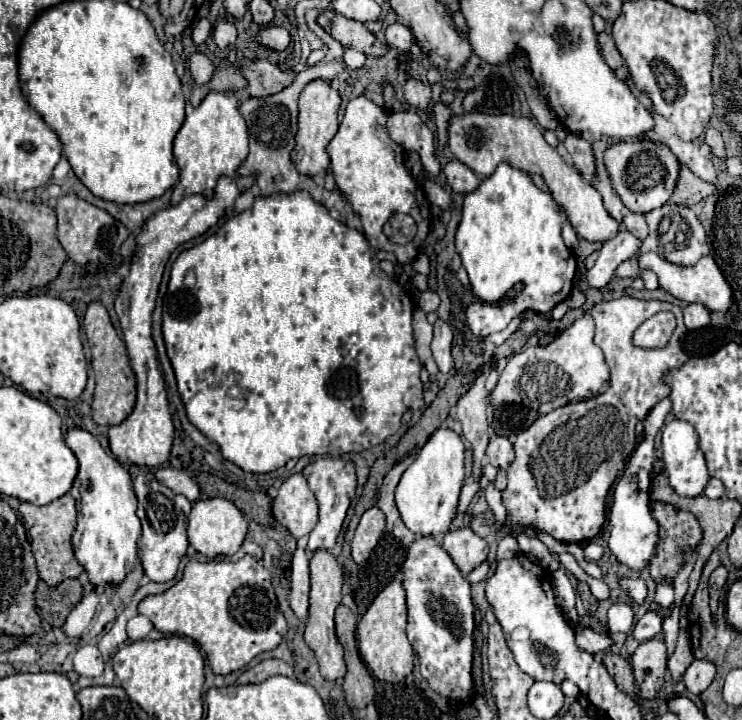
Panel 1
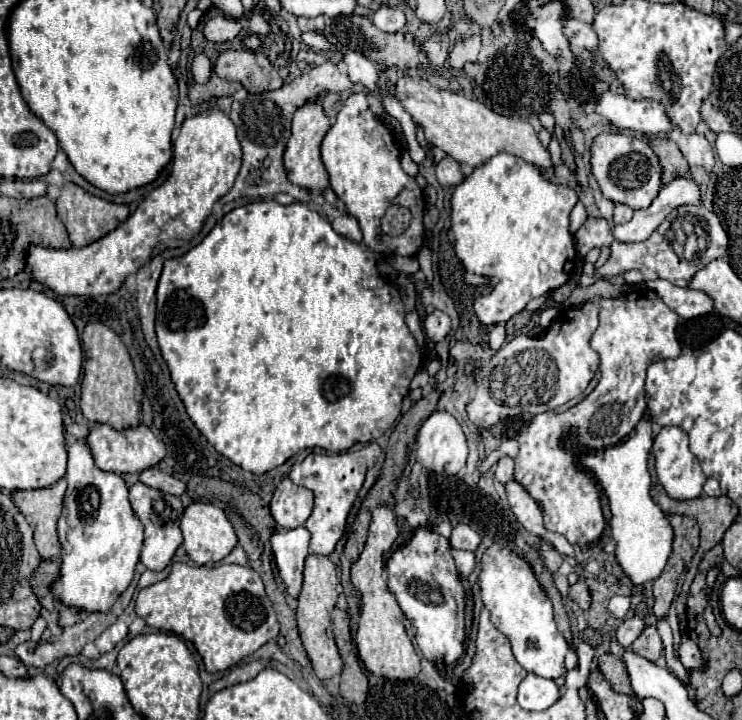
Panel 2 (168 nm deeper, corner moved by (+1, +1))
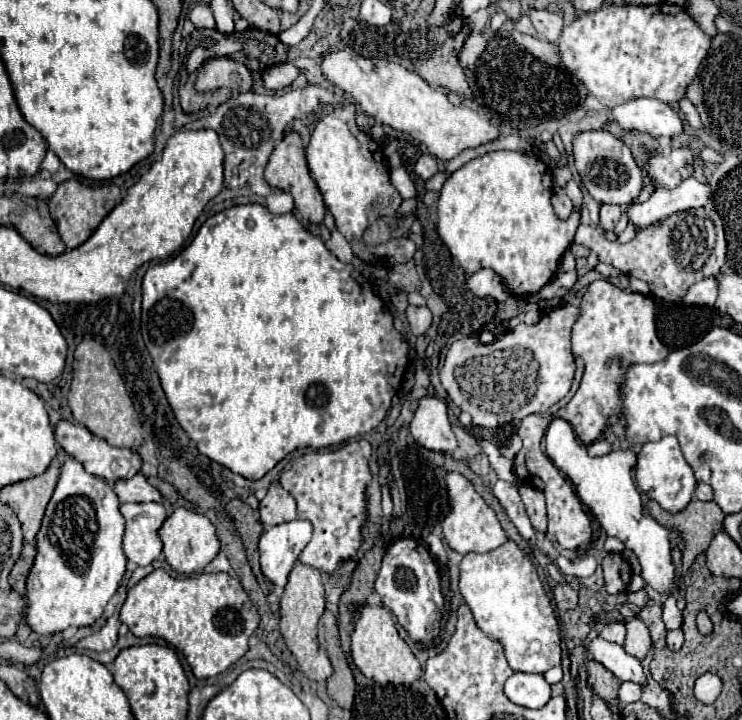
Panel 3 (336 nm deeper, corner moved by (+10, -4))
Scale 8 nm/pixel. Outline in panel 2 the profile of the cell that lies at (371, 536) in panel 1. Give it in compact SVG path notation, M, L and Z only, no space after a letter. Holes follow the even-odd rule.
M385 506L375 508L365 550L361 552L359 560L351 566L351 582L361 592L361 600L363 600L355 644L357 644L357 652L363 666L371 674L385 676L389 680L409 680L421 672L421 660L413 648L413 642L409 640L405 632L405 626L403 626L405 616L395 596L387 590L387 582L383 578L383 554L391 548L397 534L399 534L399 528L395 522L395 514Z

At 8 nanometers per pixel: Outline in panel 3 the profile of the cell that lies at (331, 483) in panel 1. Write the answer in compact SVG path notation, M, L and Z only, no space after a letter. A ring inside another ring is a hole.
M356 439L352 443L342 445L336 451L310 451L294 459L290 467L286 467L280 475L280 485L292 493L292 497L298 503L298 519L306 519L314 527L314 535L306 549L300 555L300 561L316 567L318 571L334 571L340 561L352 557L358 547L360 547L360 529L364 523L364 491L366 485L370 483L370 469L368 469L368 459L372 455L372 447L366 439Z

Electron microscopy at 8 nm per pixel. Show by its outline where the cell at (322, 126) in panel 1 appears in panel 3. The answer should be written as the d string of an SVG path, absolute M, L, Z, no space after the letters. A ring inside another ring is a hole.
M288 131L284 135L280 145L276 145L276 149L270 155L264 177L270 183L270 187L278 187L282 191L288 191L294 197L296 211L300 213L302 219L312 221L312 223L322 223L326 207L324 207L324 201L322 201L322 193L320 193L318 185L314 183L314 179L310 175L310 169L308 169L308 163L306 163L306 147L304 147L304 141L302 141L300 133Z

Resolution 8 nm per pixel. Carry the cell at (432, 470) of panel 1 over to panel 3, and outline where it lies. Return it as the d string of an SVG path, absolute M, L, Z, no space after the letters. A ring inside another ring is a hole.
M428 397L418 403L414 419L410 423L410 439L428 451L452 455L458 447L456 435L446 415L446 403Z

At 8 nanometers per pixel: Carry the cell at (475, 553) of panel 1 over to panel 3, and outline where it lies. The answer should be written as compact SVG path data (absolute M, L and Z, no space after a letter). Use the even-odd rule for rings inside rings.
M448 473L446 475L446 487L448 487L448 495L450 495L450 513L442 521L442 529L444 529L444 539L450 545L450 549L454 549L460 555L466 555L472 551L474 553L486 553L490 549L500 547L508 539L500 527L498 519L496 519L496 513L474 491L474 487L468 479L464 479L458 473Z

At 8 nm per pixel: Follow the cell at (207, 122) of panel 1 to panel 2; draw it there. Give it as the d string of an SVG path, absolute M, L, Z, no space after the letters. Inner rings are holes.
M211 110L207 116L197 114L187 118L175 140L167 180L153 188L123 224L85 248L55 250L29 244L25 248L25 268L39 284L51 288L59 296L113 294L123 286L129 274L135 274L151 260L157 246L163 244L165 248L177 248L199 234L213 204L231 190L239 166L241 146L227 114Z

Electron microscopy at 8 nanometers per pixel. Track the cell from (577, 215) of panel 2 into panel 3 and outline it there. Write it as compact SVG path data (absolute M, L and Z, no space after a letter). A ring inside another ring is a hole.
M554 187L554 193L552 193L552 205L554 205L554 209L556 209L556 215L560 217L560 219L568 219L570 217L570 213L572 213L572 201L570 201L570 197L564 193L564 189L560 189L560 187Z

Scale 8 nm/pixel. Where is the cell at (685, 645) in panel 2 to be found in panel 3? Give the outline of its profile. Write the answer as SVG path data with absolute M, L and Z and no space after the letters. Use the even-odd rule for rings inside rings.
M682 629L668 631L668 635L666 635L666 645L670 647L670 651L680 651L680 647L682 647L682 641L684 641Z

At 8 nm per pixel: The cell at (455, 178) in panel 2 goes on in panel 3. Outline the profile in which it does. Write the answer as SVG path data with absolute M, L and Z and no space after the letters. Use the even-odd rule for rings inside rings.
M422 153L416 161L414 161L414 171L422 177L422 179L430 179L436 171L438 171L438 163L432 155Z

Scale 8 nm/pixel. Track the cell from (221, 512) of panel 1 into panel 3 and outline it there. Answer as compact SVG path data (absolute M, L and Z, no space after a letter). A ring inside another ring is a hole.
M178 507L162 525L160 537L164 543L164 555L166 561L178 571L178 573L200 573L218 553L220 553L220 539L216 533L216 527L210 523L206 515L200 515L196 511L188 511L184 507Z

